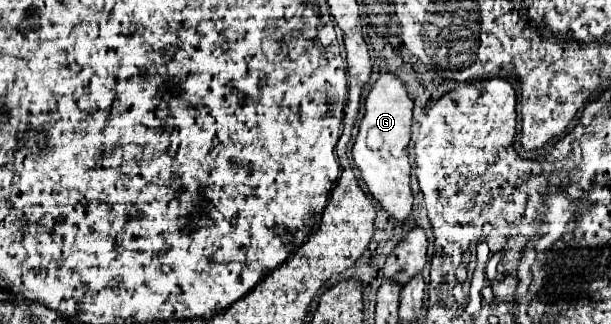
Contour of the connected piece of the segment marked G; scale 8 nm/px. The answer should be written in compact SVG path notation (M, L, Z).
M381 73L365 99L365 115L359 123L357 141L353 145L353 161L361 171L359 175L367 183L369 193L373 193L375 199L383 205L383 209L387 209L397 221L407 221L413 205L413 193L409 187L411 117L413 99L409 97L403 81L393 73Z

